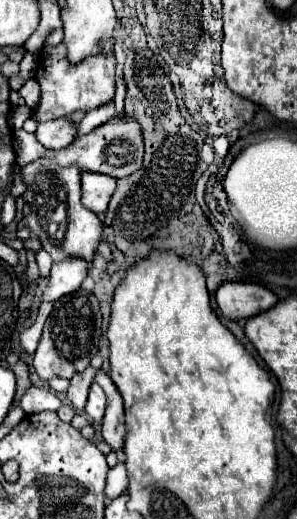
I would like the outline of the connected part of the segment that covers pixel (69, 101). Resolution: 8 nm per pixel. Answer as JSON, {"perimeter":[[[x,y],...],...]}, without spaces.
{"perimeter":[[[59,44],[55,48],[45,46],[39,56],[39,66],[35,80],[41,86],[41,100],[35,110],[37,122],[47,122],[47,116],[67,116],[77,110],[89,112],[99,106],[105,106],[113,100],[115,94],[115,58],[113,54],[91,56],[81,64],[69,64],[65,60],[65,46]]]}

